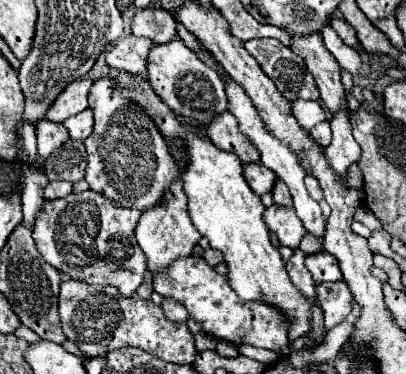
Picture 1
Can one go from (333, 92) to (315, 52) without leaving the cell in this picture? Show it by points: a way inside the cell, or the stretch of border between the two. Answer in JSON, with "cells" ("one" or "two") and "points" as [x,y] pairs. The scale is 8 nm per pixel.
{"cells":"one","points":[[320,71]]}

